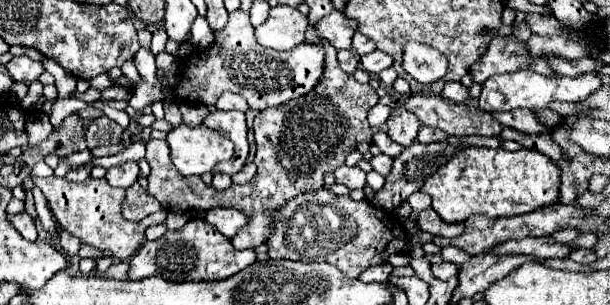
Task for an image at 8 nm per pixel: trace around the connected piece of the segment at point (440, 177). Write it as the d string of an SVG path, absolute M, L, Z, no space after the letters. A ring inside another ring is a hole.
M462 147L458 149L446 165L442 165L422 187L424 193L432 197L432 209L448 223L462 223L470 215L486 215L486 217L512 217L524 215L534 209L558 201L560 189L560 169L558 165L546 157L544 153L536 153L532 149L520 151L504 151L504 149L486 149L486 147Z

